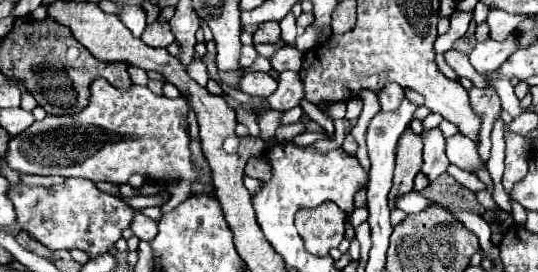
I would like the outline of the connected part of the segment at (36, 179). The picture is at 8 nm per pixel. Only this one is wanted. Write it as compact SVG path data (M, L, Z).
M21 176L21 184L27 186L51 186L51 184L61 184L65 178L61 176Z

